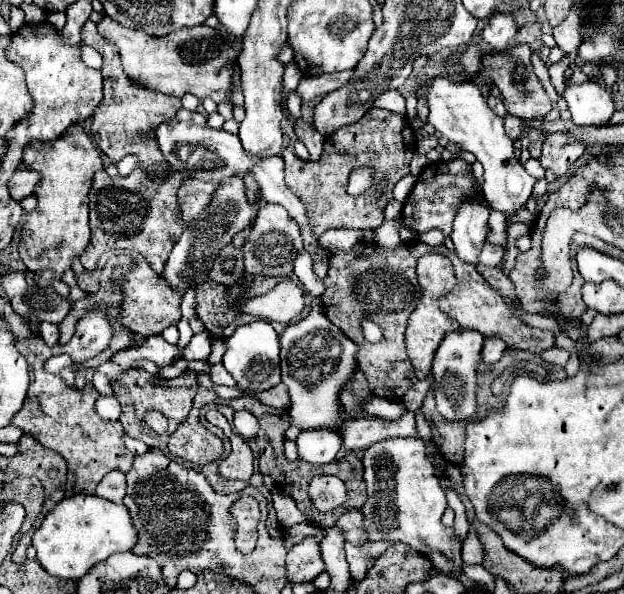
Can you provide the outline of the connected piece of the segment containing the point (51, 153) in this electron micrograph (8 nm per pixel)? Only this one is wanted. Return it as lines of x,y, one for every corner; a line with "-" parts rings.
73,125
71,131
67,131
67,137
59,137
45,144
33,144
27,147
23,154
23,163
27,169
33,169
39,173
39,183
35,185
35,197
37,197
37,209
25,215
21,241
19,241
19,257
25,263
25,267
35,275
35,283
41,289
49,289
55,279
61,279
67,269
71,269
73,259
81,257
83,251
89,247
89,209
87,209
87,193
91,191
93,175
103,169
99,149
87,135
83,135
85,129
79,125

